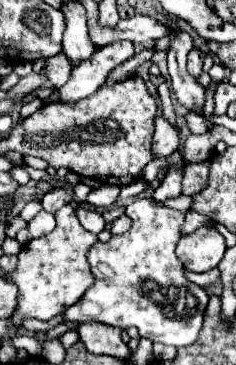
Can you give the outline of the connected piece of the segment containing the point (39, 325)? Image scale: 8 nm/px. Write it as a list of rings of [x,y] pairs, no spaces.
[[[60,313],[56,319],[50,319],[50,321],[26,321],[24,327],[26,327],[26,329],[32,329],[32,331],[42,331],[42,333],[46,333],[46,331],[50,331],[52,327],[60,325],[62,321],[64,321],[64,315]]]

